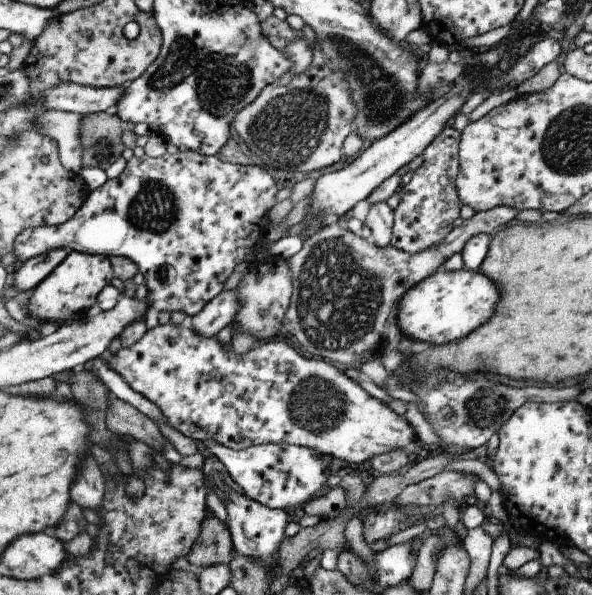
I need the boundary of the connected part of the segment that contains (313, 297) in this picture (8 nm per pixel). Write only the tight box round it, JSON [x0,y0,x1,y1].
[283,207,517,367]

